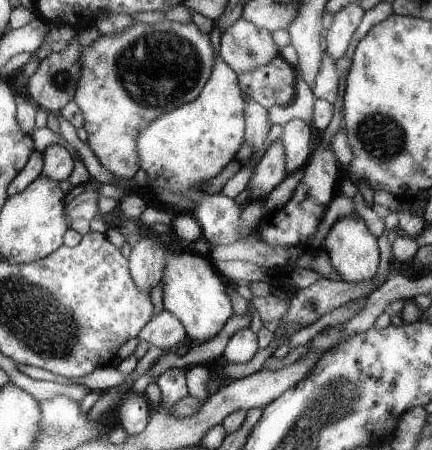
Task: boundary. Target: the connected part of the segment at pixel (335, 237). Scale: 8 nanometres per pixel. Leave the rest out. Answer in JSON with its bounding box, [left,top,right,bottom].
[322,215,378,283]

